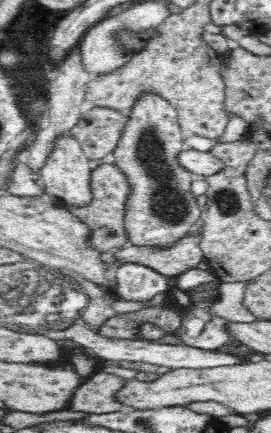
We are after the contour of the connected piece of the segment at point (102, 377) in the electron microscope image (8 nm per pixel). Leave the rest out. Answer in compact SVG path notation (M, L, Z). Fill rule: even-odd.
M95 372L89 380L84 380L76 388L67 409L73 412L88 412L91 415L119 411L123 404L116 401L116 392L124 385L125 381L124 378L113 376L107 372Z

